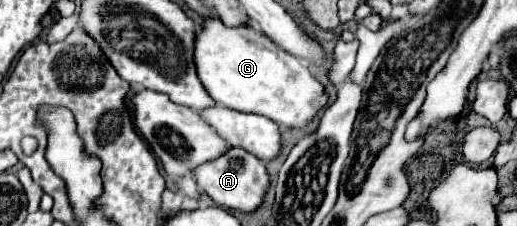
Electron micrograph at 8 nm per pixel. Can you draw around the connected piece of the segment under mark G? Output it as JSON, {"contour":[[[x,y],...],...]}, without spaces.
{"contour":[[[204,18],[194,38],[194,64],[202,86],[218,106],[258,112],[284,128],[304,128],[328,100],[306,64],[252,26],[228,28],[220,18]]]}

